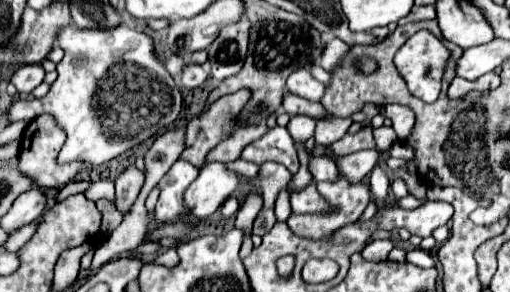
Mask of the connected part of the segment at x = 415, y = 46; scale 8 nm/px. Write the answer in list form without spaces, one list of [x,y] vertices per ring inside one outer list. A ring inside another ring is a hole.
[[[418,31],[416,35],[412,35],[404,45],[402,49],[396,53],[394,57],[394,63],[398,67],[398,71],[402,73],[402,77],[406,79],[408,83],[408,91],[426,101],[426,103],[434,103],[440,95],[440,87],[442,87],[442,77],[444,77],[444,71],[446,71],[446,65],[448,65],[448,59],[450,59],[450,51],[442,45],[440,39],[436,39],[432,33],[428,31]]]

